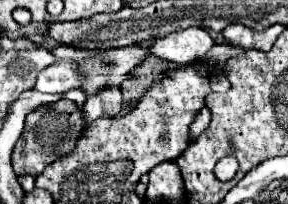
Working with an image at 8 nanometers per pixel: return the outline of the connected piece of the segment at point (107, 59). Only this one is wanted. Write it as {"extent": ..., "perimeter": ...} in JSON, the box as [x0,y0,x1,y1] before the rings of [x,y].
{"extent":[35,40,153,96],"perimeter":[[[153,40],[135,42],[135,44],[129,44],[125,48],[109,48],[109,50],[105,50],[103,56],[93,56],[87,60],[57,60],[55,64],[51,64],[39,72],[35,88],[39,92],[49,92],[49,94],[65,94],[65,92],[77,88],[87,96],[97,94],[97,92],[107,90],[107,88],[119,88],[121,90],[123,82],[133,78],[133,70],[139,64],[143,64],[145,58],[149,56],[151,44],[153,44]]]}

